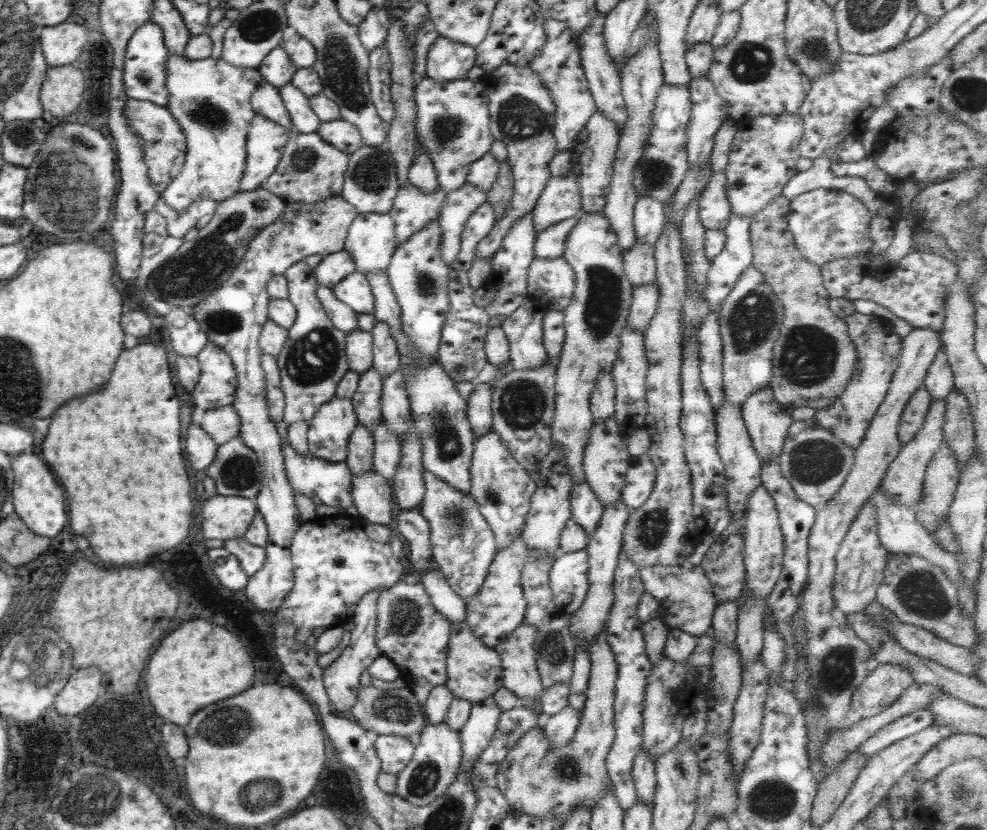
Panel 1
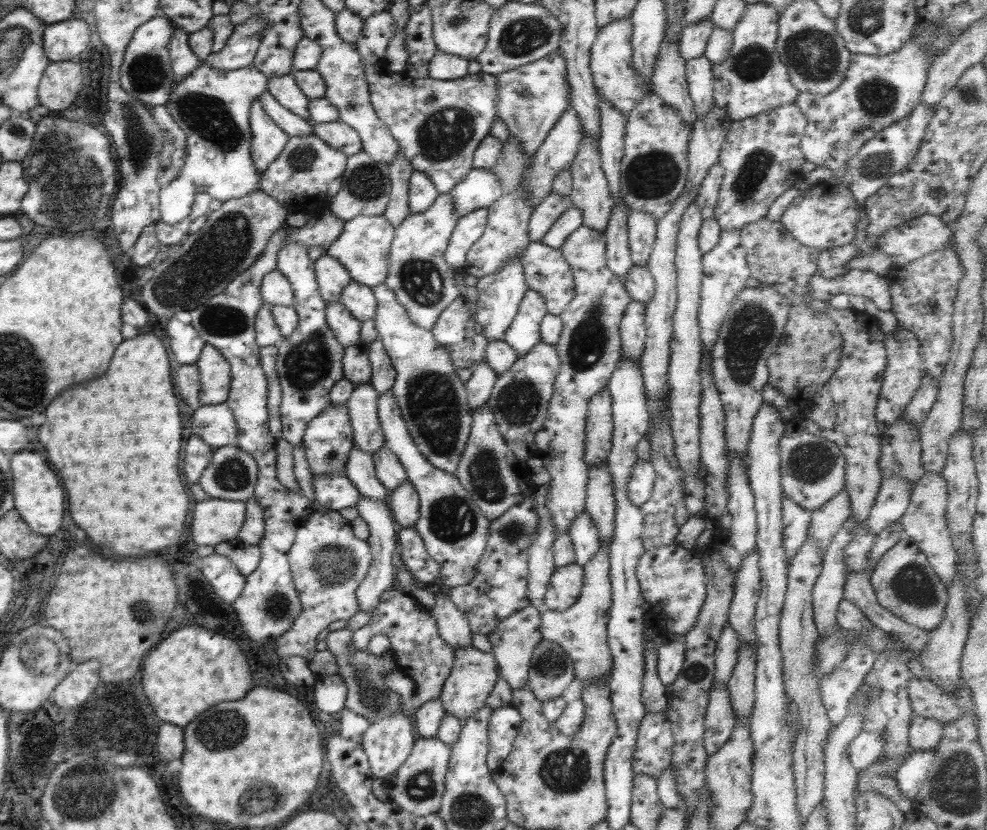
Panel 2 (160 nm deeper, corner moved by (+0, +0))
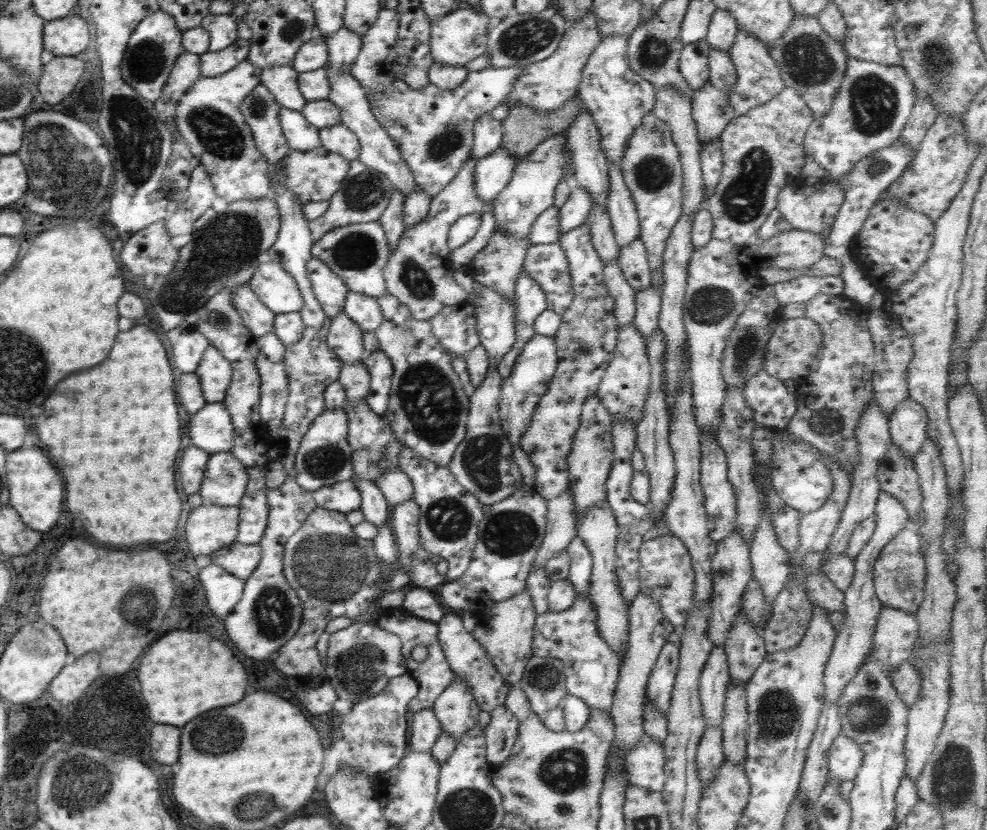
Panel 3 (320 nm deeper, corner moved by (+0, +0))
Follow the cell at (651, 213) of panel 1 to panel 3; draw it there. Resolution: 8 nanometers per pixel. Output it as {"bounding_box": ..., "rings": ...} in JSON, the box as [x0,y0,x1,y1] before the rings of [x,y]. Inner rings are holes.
{"bounding_box":[617,238,651,291],"rings":[[[640,238],[620,249],[617,261],[626,282],[635,291],[651,286],[648,252],[646,251],[646,244]]]}

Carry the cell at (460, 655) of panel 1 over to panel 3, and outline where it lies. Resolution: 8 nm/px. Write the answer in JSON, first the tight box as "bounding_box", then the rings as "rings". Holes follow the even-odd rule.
{"bounding_box":[431,676,481,739],"rings":[[[459,676],[442,691],[431,709],[438,717],[442,731],[456,739],[478,724],[481,711],[472,689]]]}

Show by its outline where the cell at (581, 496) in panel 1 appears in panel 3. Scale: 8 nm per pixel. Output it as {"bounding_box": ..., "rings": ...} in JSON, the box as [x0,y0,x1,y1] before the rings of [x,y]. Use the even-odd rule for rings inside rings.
{"bounding_box":[566,536,593,597],"rings":[[[579,536],[574,537],[566,549],[570,559],[567,578],[574,585],[576,595],[580,597],[590,587],[591,570],[593,567],[592,555]]]}

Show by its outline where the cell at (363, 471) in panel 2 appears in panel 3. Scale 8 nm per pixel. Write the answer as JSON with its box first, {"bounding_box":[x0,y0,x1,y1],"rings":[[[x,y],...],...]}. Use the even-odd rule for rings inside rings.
{"bounding_box":[354,479,391,528],"rings":[[[358,479],[354,484],[361,494],[362,504],[359,510],[364,514],[364,519],[377,528],[389,523],[391,508],[378,486],[364,479]]]}

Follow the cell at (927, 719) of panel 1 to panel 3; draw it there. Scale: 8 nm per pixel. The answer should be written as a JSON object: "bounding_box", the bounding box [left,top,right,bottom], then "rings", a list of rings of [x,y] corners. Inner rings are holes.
{"bounding_box":[827,734,863,782],"rings":[[[842,734],[834,740],[827,754],[828,780],[836,782],[854,780],[863,759],[863,750],[860,750],[860,747]]]}

